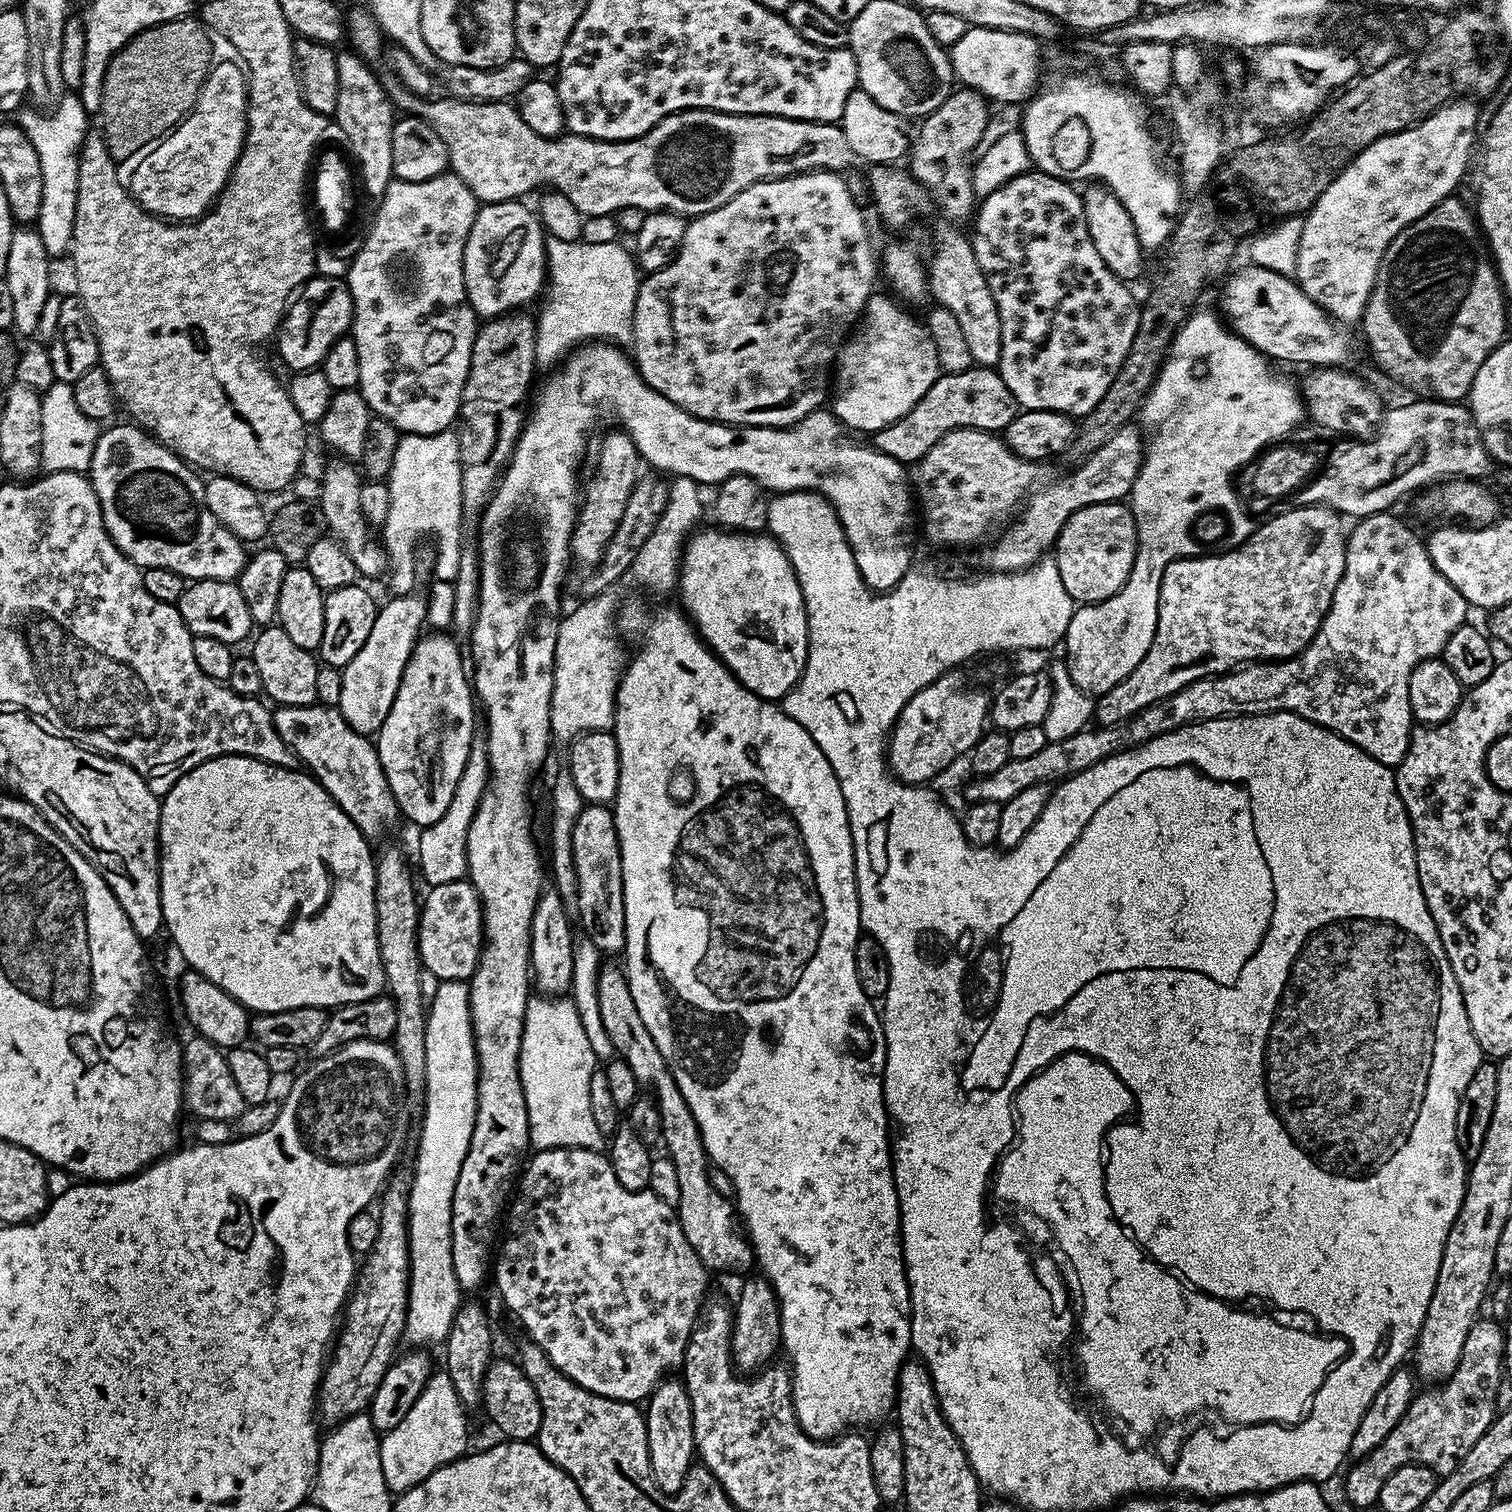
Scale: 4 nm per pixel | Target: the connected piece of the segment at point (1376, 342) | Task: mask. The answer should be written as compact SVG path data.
M1449 198L1438 202L1438 206L1434 206L1434 210L1422 214L1422 218L1418 218L1413 224L1405 226L1392 239L1390 246L1386 246L1386 254L1382 254L1382 262L1378 266L1376 281L1372 287L1372 293L1362 317L1364 336L1368 339L1368 348L1372 351L1372 356L1376 359L1377 366L1390 379L1397 380L1398 383L1405 384L1408 388L1413 388L1416 394L1427 394L1429 397L1438 400L1460 402L1469 395L1471 384L1474 382L1475 374L1481 369L1482 362L1485 362L1487 356L1505 339L1504 303L1506 303L1504 289L1494 267L1494 261L1489 249L1486 247L1485 237L1482 235L1482 229L1473 209L1469 205L1463 204L1459 198Z

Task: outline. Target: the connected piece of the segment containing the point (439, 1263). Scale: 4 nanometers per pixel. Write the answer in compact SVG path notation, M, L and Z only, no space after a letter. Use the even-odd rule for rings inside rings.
M442 980L435 985L436 993L431 993L430 1003L426 1008L426 1082L424 1083L424 1125L420 1128L420 1145L416 1148L416 1173L410 1176L408 1190L408 1257L410 1258L410 1278L408 1279L408 1317L404 1327L403 1339L412 1346L428 1346L447 1340L448 1331L456 1311L462 1303L462 1289L456 1280L452 1265L452 1199L454 1198L454 1182L458 1182L458 1170L462 1166L462 1158L466 1158L466 1150L470 1146L470 1134L474 1130L476 1117L476 1043L472 1041L472 1016L468 1013L468 984L462 980Z

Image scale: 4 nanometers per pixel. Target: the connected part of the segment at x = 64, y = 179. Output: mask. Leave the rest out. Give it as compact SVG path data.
M76 94L63 95L59 103L51 109L50 114L40 110L31 111L22 113L18 117L18 123L30 138L34 150L38 150L38 158L44 171L44 197L40 207L38 231L49 257L60 258L69 251L72 243L80 147L84 144L84 137L90 132L88 128L90 115Z

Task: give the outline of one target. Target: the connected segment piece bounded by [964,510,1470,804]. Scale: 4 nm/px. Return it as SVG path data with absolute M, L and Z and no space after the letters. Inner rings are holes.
M1389 510L1387 512L1379 512L1378 514L1370 514L1369 516L1357 519L1353 523L1356 525L1350 528L1346 536L1344 546L1346 562L1342 570L1342 578L1338 582L1338 590L1334 590L1334 598L1330 602L1330 610L1326 614L1318 634L1314 634L1314 638L1304 648L1303 652L1300 652L1297 656L1291 656L1288 660L1266 660L1255 664L1246 664L1233 668L1231 672L1225 672L1215 678L1207 676L1201 680L1195 680L1187 684L1182 690L1170 694L1166 699L1146 706L1146 710L1138 710L1138 714L1134 714L1129 720L1124 720L1120 724L1106 726L1105 728L1089 726L1083 728L1078 734L1070 734L1070 738L1062 738L1062 742L1050 742L1046 746L1042 746L1042 750L1029 754L1026 758L1010 758L999 770L994 770L994 774L972 778L972 781L964 788L965 801L977 800L978 802L998 802L999 804L1004 804L1010 798L1014 798L1014 794L1020 793L1021 790L1026 790L1028 786L1059 782L1069 776L1075 776L1076 773L1094 766L1106 758L1110 758L1116 752L1125 752L1128 748L1136 748L1139 744L1150 742L1155 736L1161 736L1167 732L1183 728L1185 724L1197 724L1203 720L1217 720L1220 716L1261 716L1264 712L1293 712L1310 722L1320 724L1323 728L1329 728L1332 732L1337 732L1339 736L1346 738L1354 746L1358 746L1366 754L1373 756L1378 762L1389 766L1400 764L1408 749L1408 743L1412 737L1412 729L1414 727L1412 711L1410 710L1410 698L1408 697L1410 674L1414 670L1414 666L1418 666L1418 662L1431 660L1443 653L1450 634L1454 634L1454 630L1458 630L1458 626L1462 626L1469 619L1470 605L1466 602L1466 598L1462 598L1462 594L1458 594L1458 590L1454 590L1454 586L1450 586L1450 582L1446 582L1446 578L1442 578L1442 574L1436 569L1434 562L1430 558L1428 545L1422 539L1422 536L1419 536L1410 525L1403 524L1394 513L1395 511Z

